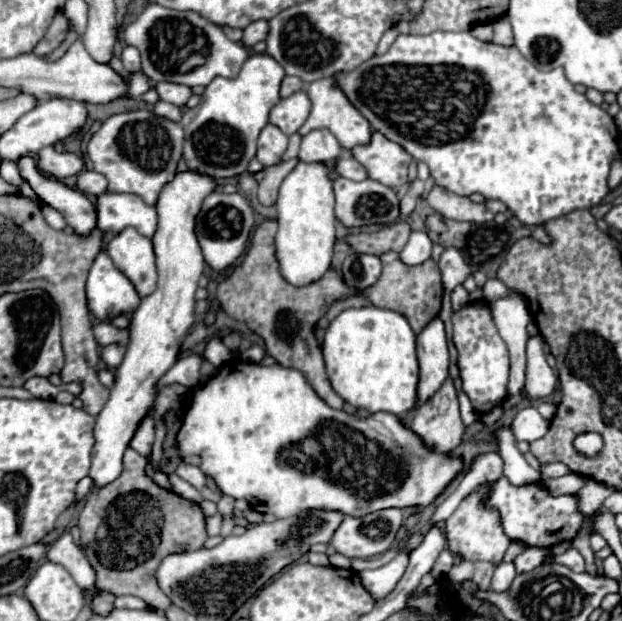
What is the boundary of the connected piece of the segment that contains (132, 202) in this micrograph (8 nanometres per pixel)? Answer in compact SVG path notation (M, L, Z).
M102 193L96 197L96 225L104 233L120 233L124 227L134 227L146 237L156 231L156 209L148 207L132 193Z

